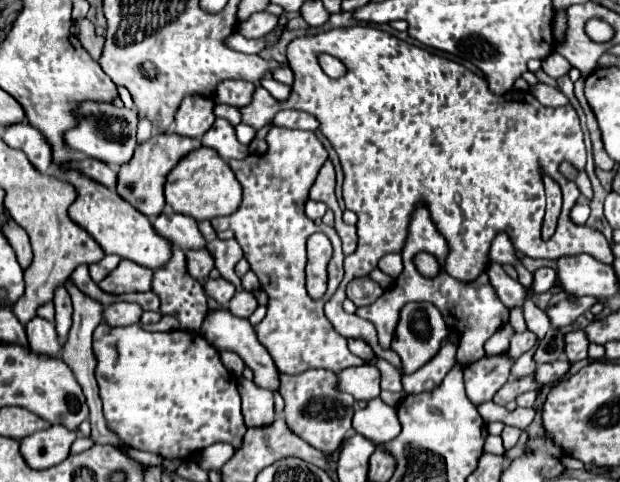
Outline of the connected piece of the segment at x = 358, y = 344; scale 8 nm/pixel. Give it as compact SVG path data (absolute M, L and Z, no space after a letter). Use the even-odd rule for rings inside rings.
M348 338L348 348L350 348L350 352L352 354L356 354L356 356L360 356L361 353L365 353L365 359L371 360L375 357L372 348L368 345L368 342L364 342L362 338Z

